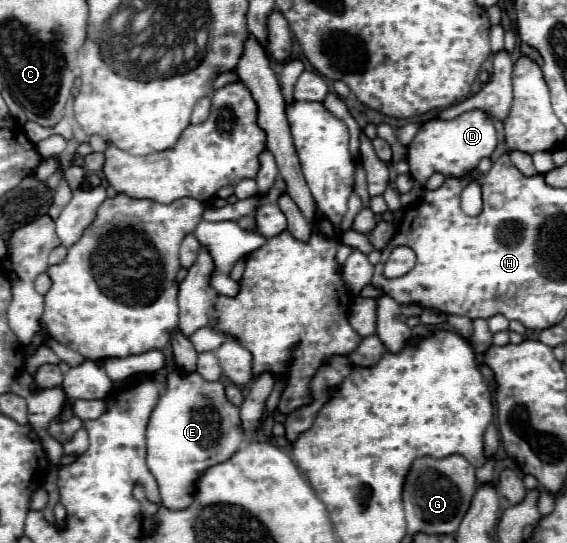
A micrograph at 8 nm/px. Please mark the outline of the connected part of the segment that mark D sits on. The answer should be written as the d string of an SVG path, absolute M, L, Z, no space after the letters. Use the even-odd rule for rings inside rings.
M483 110L465 112L453 120L429 120L417 132L413 142L409 144L409 168L415 182L425 184L427 178L435 172L441 172L445 178L463 176L473 170L481 158L491 156L497 146L497 132L491 122L491 116Z

